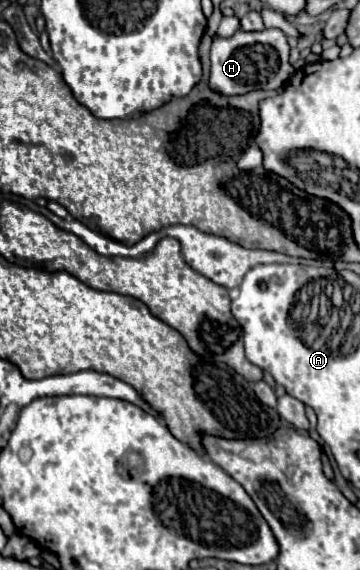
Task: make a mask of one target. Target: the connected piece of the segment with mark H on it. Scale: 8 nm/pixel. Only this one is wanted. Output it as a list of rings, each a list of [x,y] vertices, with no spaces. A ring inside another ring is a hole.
[[[239,29],[231,39],[213,37],[211,45],[211,87],[223,95],[243,95],[255,89],[279,89],[295,73],[289,63],[287,37],[279,29],[247,33]]]

